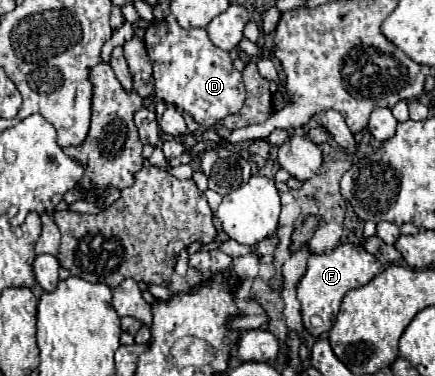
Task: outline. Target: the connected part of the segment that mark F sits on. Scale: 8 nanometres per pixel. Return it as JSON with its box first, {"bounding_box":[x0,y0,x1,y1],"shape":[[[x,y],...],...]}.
{"bounding_box":[297,243,383,337],"shape":[[[339,243],[329,253],[321,253],[321,255],[311,253],[305,275],[297,285],[297,299],[301,303],[301,317],[303,317],[305,329],[315,337],[321,337],[323,333],[327,333],[335,323],[335,317],[345,293],[369,283],[381,271],[383,271],[383,265],[379,263],[379,259],[367,253],[363,245]]]}

